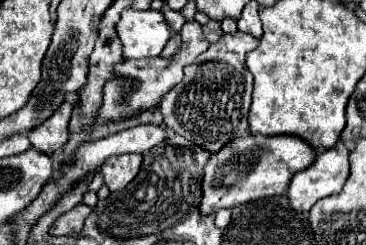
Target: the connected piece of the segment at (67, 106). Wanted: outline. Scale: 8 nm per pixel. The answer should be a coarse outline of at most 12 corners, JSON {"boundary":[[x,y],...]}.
{"boundary":[[65,101],[27,133],[31,145],[53,157],[69,139],[73,105]]}

